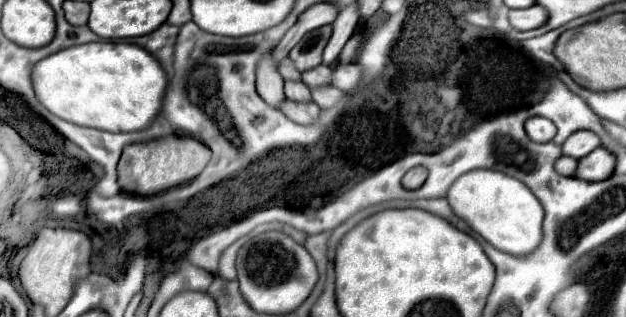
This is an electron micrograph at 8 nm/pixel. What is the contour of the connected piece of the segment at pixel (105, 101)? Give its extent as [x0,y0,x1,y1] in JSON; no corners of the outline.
[33,43,167,133]

